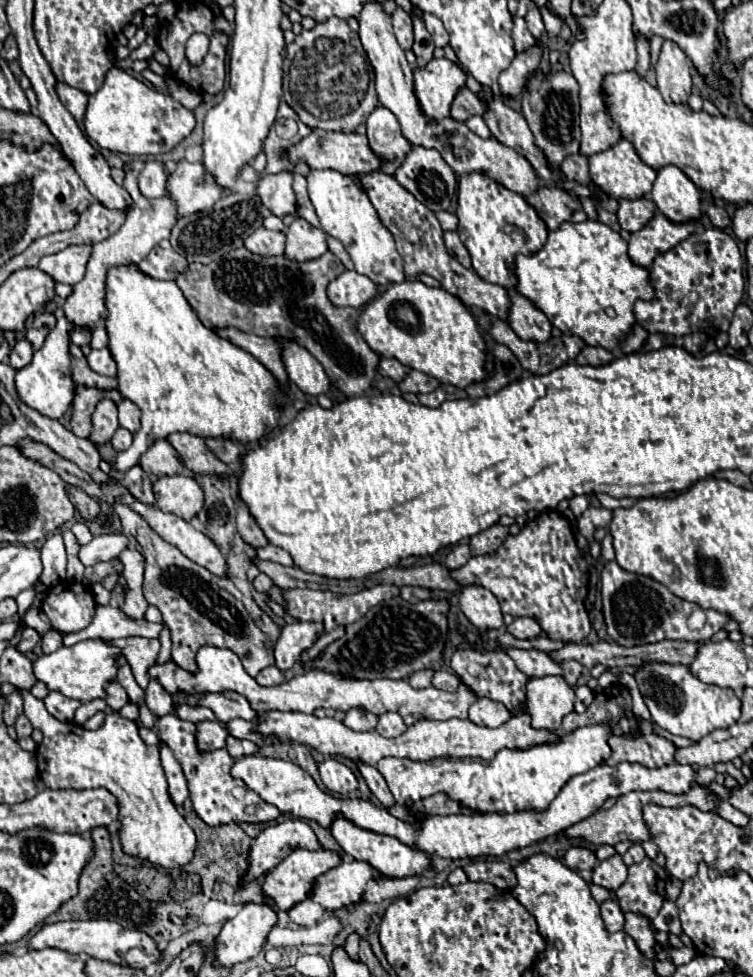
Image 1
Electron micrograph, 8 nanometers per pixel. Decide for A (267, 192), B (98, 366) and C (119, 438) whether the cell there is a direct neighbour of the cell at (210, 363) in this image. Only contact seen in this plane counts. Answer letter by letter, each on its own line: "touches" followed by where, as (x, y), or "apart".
A: apart
B: touches (113, 359)
C: touches (128, 447)

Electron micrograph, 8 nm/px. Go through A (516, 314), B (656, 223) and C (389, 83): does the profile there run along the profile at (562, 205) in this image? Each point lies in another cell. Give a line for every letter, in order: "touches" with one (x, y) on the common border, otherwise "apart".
A: apart
B: apart
C: touches (534, 192)

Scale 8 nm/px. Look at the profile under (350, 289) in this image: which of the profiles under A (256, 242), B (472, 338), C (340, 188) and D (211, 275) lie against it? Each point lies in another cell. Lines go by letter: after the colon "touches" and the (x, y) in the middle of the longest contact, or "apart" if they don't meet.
A: apart
B: touches (370, 301)
C: touches (368, 278)
D: touches (330, 299)

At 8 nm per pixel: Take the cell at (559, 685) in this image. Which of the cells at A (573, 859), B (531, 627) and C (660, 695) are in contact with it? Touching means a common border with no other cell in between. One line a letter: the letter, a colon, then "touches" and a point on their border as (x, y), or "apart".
A: apart
B: apart
C: apart

